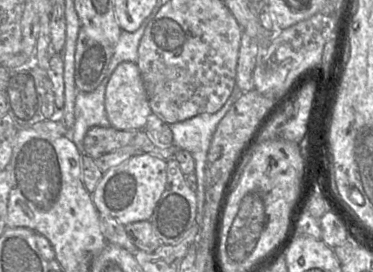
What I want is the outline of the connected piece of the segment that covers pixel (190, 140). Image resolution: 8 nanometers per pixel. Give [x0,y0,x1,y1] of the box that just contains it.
[169,86,242,229]

